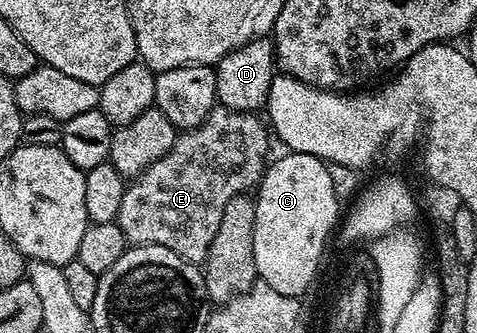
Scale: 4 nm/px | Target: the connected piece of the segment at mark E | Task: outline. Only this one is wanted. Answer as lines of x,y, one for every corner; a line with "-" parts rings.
217,104
198,128
181,132
170,151
166,151
162,159
154,162
124,190
122,207
118,211
116,221
122,227
128,242
133,246
166,247
183,261
204,262
208,258
210,243
214,243
218,223
222,223
222,211
226,208
226,203
230,203
230,199
240,193
255,190
264,176
266,162
269,160
270,133
265,122
260,122
258,118
256,113
239,113
227,109
225,105

